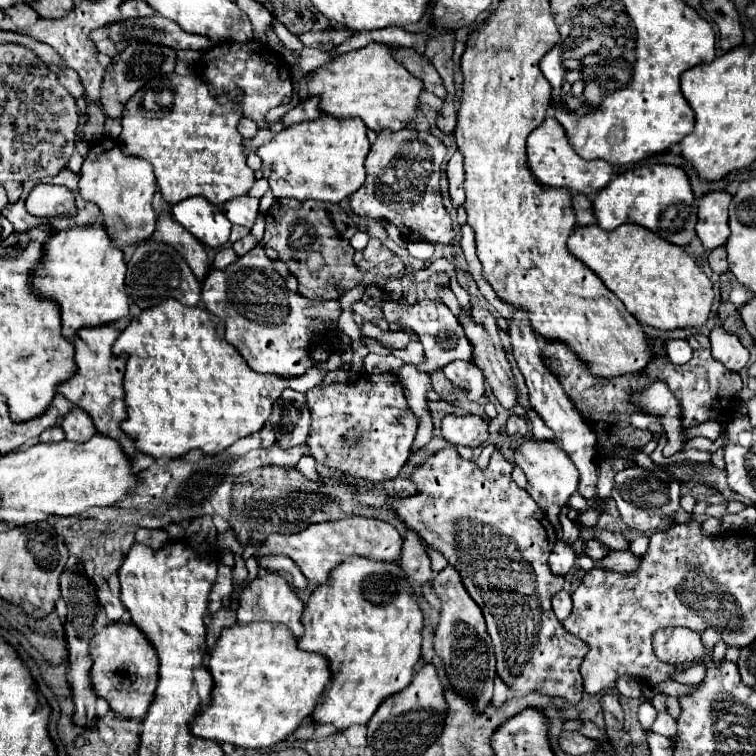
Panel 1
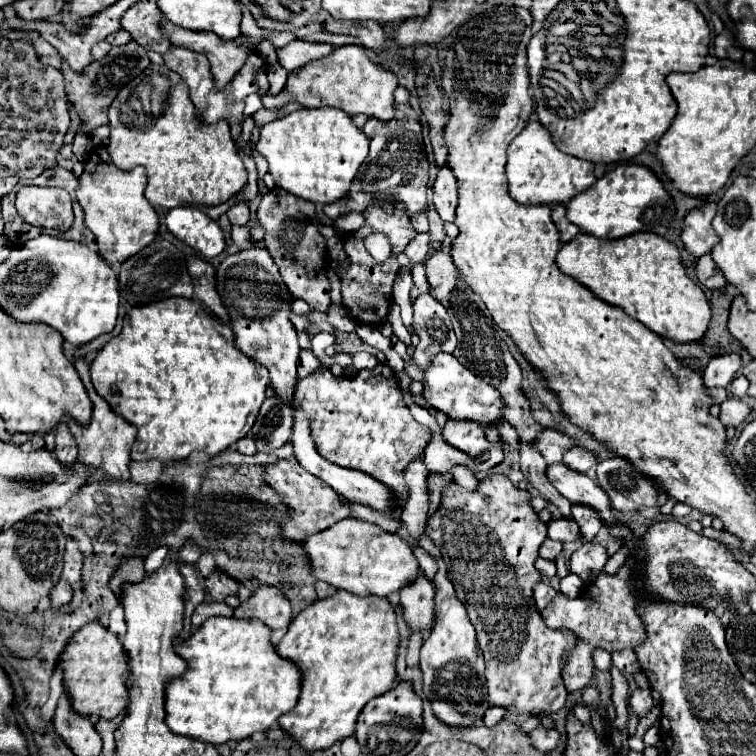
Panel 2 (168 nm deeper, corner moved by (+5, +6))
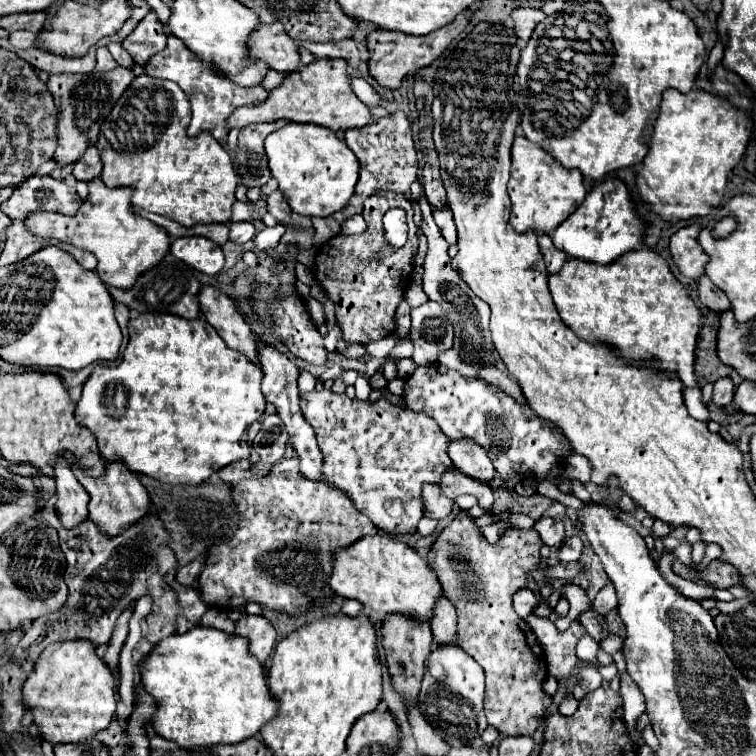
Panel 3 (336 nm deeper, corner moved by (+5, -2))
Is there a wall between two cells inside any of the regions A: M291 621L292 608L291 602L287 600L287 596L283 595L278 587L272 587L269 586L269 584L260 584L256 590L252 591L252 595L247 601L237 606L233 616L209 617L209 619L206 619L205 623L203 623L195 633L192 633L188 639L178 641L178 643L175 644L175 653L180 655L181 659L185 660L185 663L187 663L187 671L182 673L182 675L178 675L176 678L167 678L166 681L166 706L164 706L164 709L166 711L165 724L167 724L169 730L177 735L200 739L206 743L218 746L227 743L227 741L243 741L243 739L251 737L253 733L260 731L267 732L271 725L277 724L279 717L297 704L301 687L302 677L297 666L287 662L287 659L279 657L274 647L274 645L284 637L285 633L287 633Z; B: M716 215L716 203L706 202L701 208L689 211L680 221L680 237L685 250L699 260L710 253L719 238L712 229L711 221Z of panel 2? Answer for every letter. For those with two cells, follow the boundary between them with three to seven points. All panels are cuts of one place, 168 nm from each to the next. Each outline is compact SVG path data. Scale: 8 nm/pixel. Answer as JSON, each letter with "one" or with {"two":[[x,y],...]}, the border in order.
{"A":{"two":[[231,616],[236,618],[256,618],[261,621],[270,630],[269,639],[273,646]]},"B":"one"}

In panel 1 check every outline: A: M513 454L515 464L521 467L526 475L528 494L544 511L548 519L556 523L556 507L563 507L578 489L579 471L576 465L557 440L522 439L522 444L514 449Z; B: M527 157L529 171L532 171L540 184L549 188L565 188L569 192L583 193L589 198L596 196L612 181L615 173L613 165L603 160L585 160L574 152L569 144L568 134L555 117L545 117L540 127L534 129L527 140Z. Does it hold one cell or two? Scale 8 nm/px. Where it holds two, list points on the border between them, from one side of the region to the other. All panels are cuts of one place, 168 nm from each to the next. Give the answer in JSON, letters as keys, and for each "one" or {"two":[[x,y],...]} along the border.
{"A":"one","B":"one"}

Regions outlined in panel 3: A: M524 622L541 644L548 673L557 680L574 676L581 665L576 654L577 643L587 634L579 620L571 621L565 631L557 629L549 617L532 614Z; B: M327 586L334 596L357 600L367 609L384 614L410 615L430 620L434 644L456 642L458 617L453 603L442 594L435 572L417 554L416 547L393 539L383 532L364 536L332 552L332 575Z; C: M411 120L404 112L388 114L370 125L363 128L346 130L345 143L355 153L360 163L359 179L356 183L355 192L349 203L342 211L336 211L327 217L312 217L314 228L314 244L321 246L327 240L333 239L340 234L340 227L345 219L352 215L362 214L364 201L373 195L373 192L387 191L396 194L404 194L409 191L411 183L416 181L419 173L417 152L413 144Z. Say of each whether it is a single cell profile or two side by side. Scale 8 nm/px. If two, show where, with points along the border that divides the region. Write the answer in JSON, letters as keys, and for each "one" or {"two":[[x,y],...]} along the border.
{"A":"one","B":{"two":[[442,594],[433,603],[431,619]]},"C":"one"}

